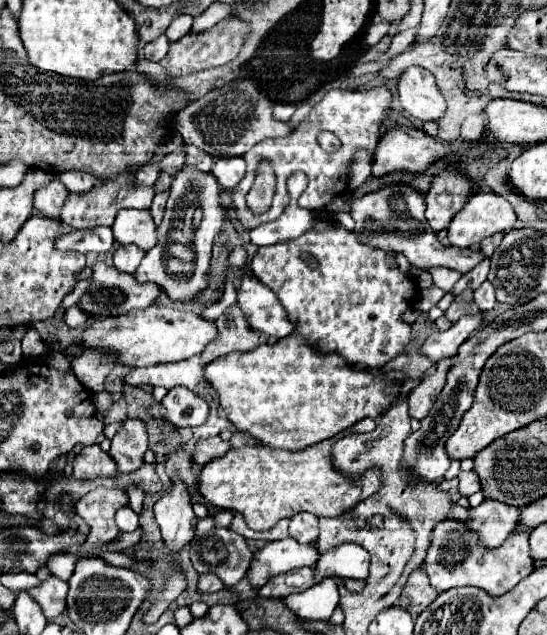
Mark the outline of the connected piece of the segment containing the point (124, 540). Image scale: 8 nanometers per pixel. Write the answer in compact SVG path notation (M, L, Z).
M139 526L135 531L130 533L119 533L115 539L111 551L122 551L128 547L137 545L141 541L142 530Z

